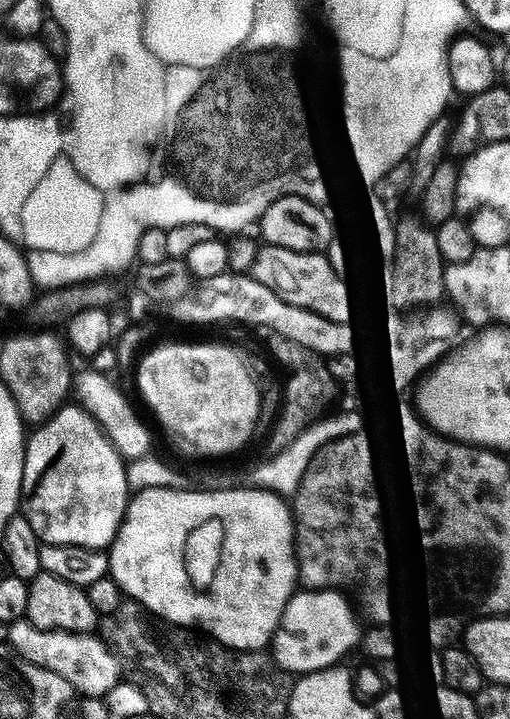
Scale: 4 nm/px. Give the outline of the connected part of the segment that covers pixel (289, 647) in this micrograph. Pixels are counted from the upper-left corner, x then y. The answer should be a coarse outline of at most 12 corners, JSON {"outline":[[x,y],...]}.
{"outline":[[331,587],[284,607],[270,655],[285,672],[331,668],[352,648],[352,608]]}

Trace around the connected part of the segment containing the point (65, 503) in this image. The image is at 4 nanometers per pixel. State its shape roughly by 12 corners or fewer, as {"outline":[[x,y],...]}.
{"outline":[[85,408],[27,437],[22,514],[44,544],[104,550],[130,491]]}

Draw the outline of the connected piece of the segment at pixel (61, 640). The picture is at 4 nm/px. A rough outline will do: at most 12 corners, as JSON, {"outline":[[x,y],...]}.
{"outline":[[8,625],[22,658],[103,698],[120,661],[99,635]]}

